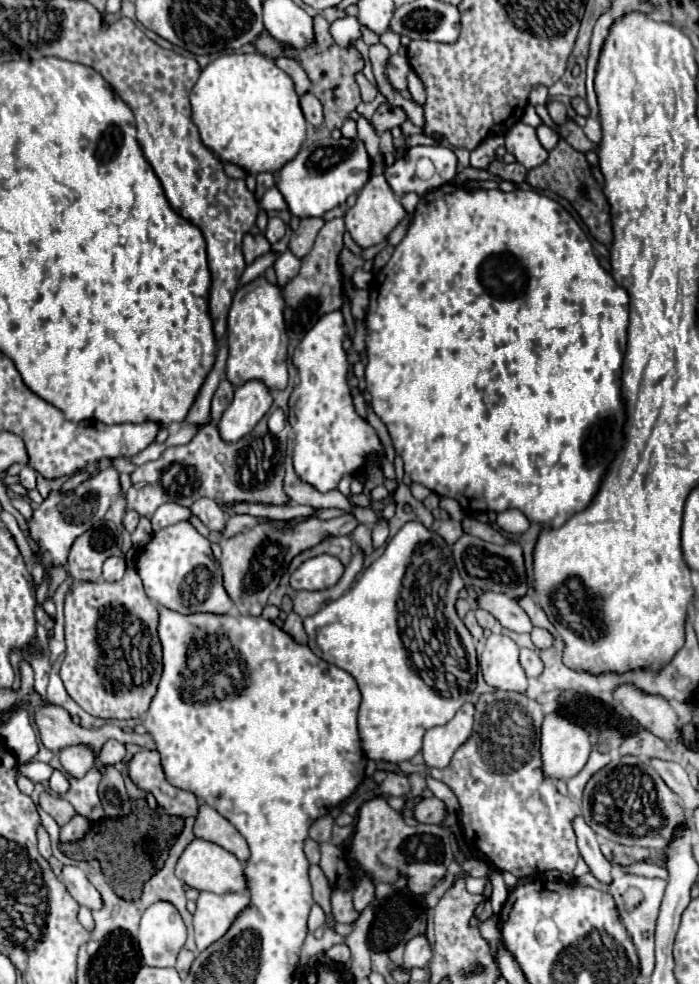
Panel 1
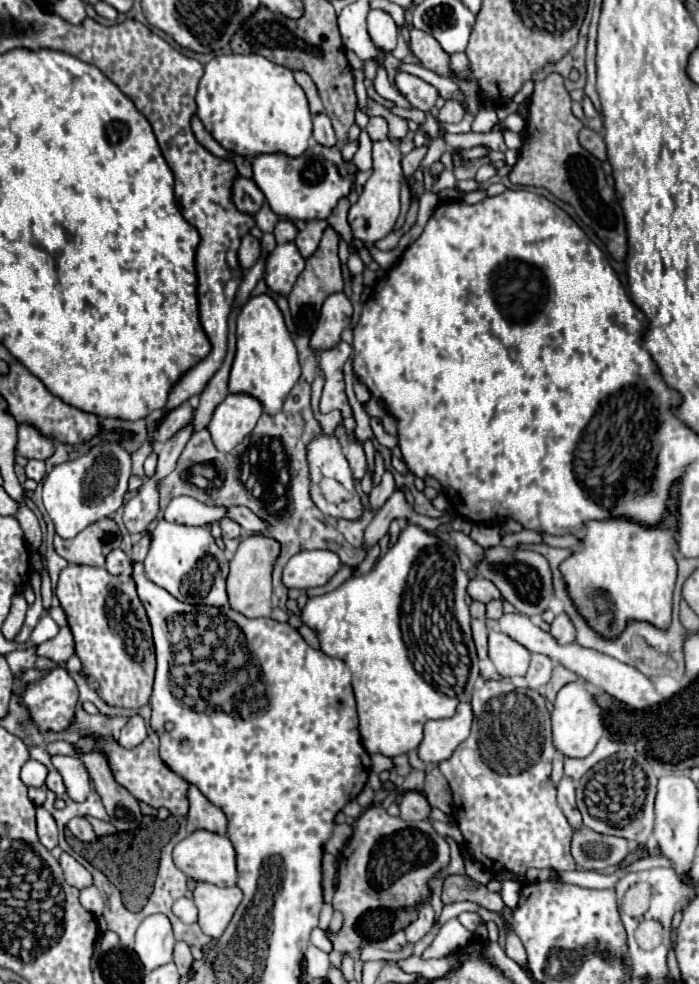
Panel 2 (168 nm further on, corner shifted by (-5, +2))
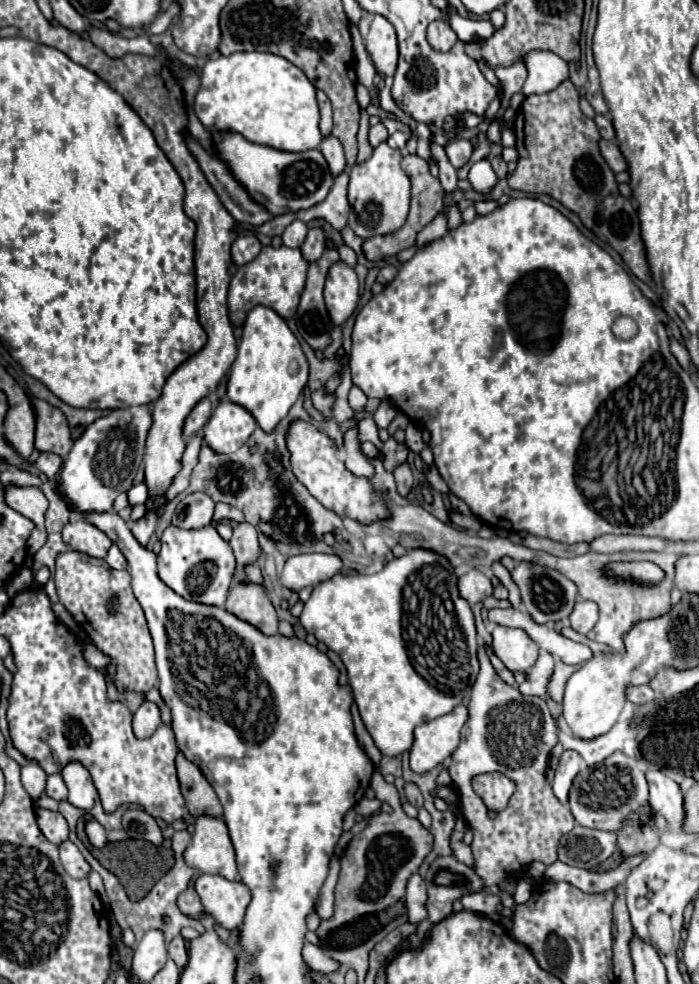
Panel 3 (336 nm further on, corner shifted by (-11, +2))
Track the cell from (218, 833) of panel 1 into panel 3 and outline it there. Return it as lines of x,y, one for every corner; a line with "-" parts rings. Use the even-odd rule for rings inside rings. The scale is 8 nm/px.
183,752
177,754
175,758
175,766
177,766
177,778
179,778
179,786
181,786
181,794
187,802
189,812
197,818
197,816
221,816
223,808
219,804
219,798
215,794
215,790
211,788
211,784
203,778
201,770
183,756

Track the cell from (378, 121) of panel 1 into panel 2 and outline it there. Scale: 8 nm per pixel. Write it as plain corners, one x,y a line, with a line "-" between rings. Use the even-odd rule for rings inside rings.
369,118
367,132
369,132
373,142
375,140
385,140
387,138
387,120
385,118

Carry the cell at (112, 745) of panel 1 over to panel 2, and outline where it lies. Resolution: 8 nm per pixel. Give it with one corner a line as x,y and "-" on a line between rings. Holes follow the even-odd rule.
133,716
133,718
129,718
127,726
121,730
119,744
121,744
123,748
135,748
135,746
139,746
145,738
147,738
147,726
145,726
143,718
141,718
141,716

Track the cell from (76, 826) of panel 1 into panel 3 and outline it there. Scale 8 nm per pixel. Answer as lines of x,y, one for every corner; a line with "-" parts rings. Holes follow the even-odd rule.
97,820
87,822
85,830
87,830
87,836
89,836
89,842
91,842
95,848
103,848
103,846
107,844
107,832
105,832
105,828
103,828

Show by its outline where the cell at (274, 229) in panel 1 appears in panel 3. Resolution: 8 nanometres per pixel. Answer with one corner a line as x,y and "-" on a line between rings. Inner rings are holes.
295,220
293,224
289,224
287,228
285,228
285,232
283,232
283,244
285,246
289,246
289,248
299,248
303,242
305,242
305,238
307,238
307,226
303,224
303,222
299,222
299,220

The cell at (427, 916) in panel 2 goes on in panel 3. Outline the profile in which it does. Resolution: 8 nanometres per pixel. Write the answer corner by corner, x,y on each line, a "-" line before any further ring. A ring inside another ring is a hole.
411,874
411,878
407,880
407,894
405,894
405,906
407,906
407,916
411,922
419,924
421,920
427,918
427,910
425,910
425,902
427,902
427,888
425,882
419,874

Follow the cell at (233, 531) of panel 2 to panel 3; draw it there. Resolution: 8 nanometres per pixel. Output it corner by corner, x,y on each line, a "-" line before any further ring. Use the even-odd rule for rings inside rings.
241,522
237,528
233,528
233,536
229,540
235,560
237,560
237,570
233,574
233,582
247,582
247,576
243,572
243,568
247,564
255,564
259,558
259,538
257,538
257,530
255,526
251,526
249,522

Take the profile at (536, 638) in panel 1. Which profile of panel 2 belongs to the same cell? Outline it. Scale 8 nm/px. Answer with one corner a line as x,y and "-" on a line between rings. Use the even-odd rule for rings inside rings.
559,614
553,622
551,622
551,630
549,634
561,642
561,644
571,644
573,638
575,638
575,628
571,624
571,620
565,616
565,614

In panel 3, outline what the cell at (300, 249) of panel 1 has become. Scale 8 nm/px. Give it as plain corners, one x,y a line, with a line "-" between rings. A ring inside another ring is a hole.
311,228
309,234
307,234
307,240
303,242
301,246
301,252
303,252
303,258
307,262
315,262
321,258
325,250
325,234
321,228

